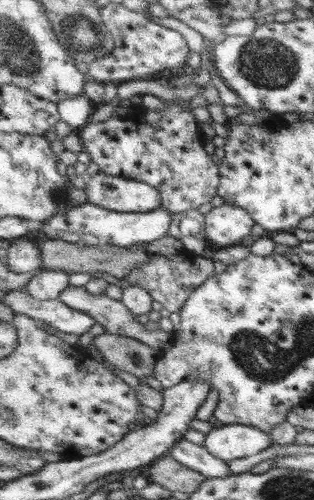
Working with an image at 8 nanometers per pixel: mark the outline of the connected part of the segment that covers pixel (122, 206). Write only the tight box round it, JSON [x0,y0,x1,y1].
[85,170,162,214]

